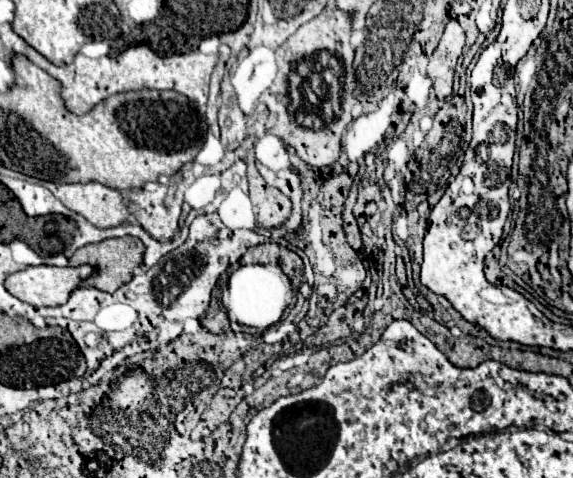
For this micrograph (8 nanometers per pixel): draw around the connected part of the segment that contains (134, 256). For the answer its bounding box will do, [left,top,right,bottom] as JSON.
[70,236,146,292]

